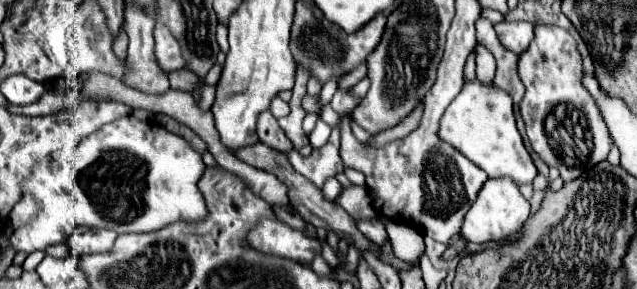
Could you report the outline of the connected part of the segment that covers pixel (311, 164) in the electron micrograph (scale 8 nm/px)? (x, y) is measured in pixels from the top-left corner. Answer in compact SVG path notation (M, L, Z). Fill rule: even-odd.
M333 127L333 133L325 147L315 149L309 156L299 153L289 153L289 161L297 172L303 172L309 181L317 181L317 187L321 189L323 183L343 171L343 163L339 157L339 131Z

